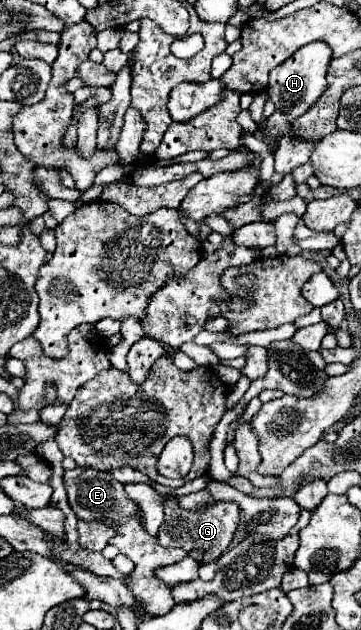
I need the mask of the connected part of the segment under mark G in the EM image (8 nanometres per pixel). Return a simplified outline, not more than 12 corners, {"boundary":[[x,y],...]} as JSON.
{"boundary":[[167,496],[161,546],[217,560],[239,524],[237,502],[197,512]]}

